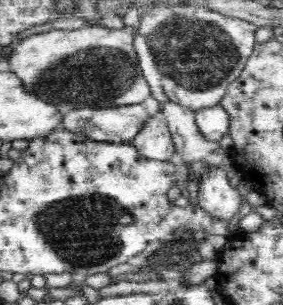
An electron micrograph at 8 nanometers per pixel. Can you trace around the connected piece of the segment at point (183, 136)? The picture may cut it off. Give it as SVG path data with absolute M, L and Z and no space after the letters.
M158 102L159 112L168 122L177 151L186 165L202 160L206 166L217 164L226 168L233 164L232 151L222 149L218 141L203 140L195 122L195 111L174 102Z

